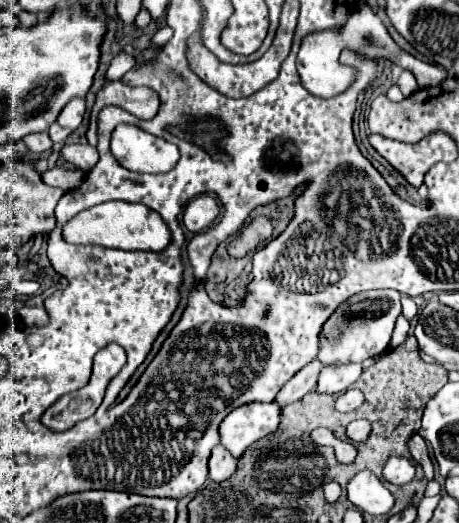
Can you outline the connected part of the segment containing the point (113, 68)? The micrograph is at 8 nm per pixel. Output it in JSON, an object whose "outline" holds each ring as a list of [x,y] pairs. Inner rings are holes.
{"outline":[[[120,52],[120,54],[112,60],[112,64],[110,64],[110,68],[108,68],[108,72],[106,72],[106,80],[120,80],[134,64],[136,64],[134,56],[130,56],[130,54],[126,54],[126,52]]]}

